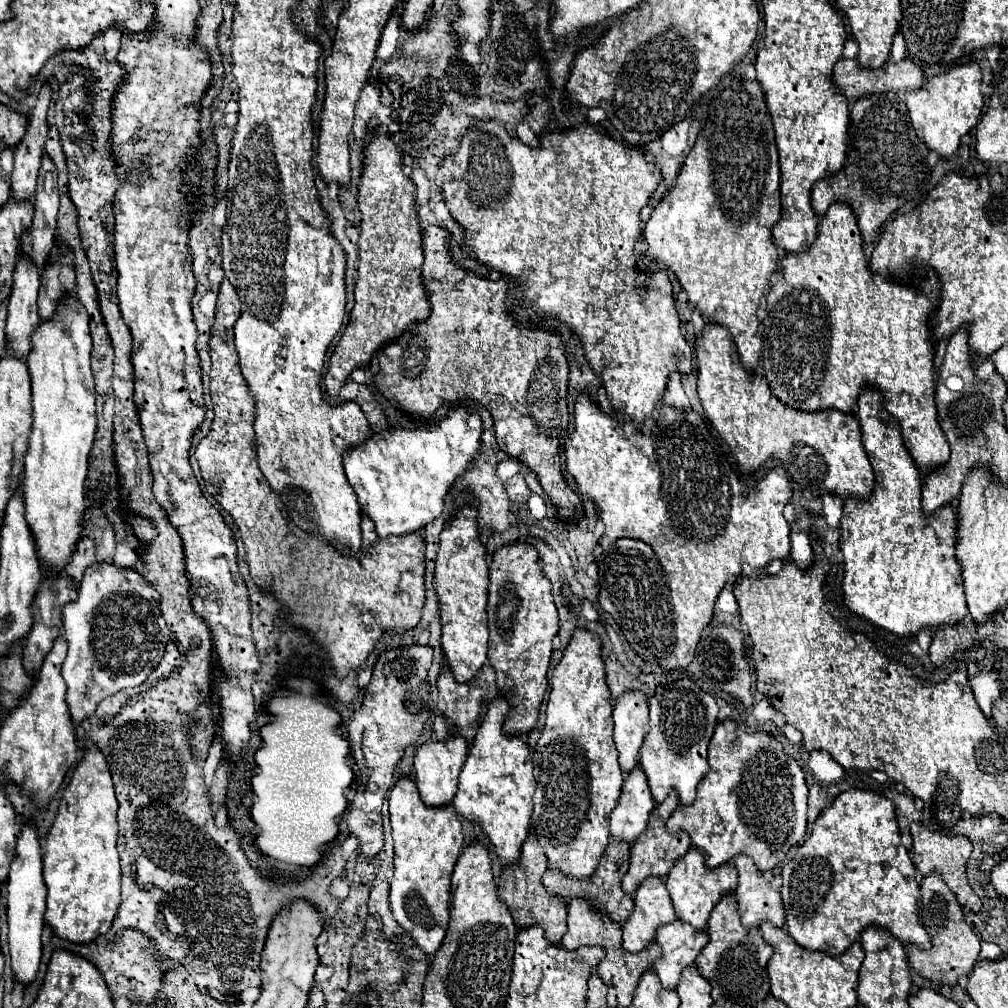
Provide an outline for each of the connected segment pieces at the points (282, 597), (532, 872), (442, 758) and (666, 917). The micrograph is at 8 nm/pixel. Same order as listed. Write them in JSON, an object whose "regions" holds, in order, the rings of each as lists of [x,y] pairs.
{"regions":[[[[224,278],[218,290],[216,314],[210,330],[208,352],[212,358],[212,372],[210,372],[210,396],[214,404],[214,420],[210,432],[200,440],[196,446],[196,460],[200,466],[200,474],[204,478],[206,490],[216,498],[216,502],[232,516],[234,524],[240,530],[240,538],[246,550],[246,562],[250,566],[252,580],[266,592],[272,592],[290,614],[290,624],[302,626],[308,632],[314,632],[314,638],[322,644],[332,660],[338,678],[344,678],[354,668],[362,666],[374,646],[378,644],[380,636],[388,630],[406,632],[420,622],[422,606],[424,606],[424,538],[420,534],[408,536],[388,536],[380,538],[374,532],[372,520],[362,514],[362,546],[360,554],[342,554],[336,550],[324,536],[306,534],[300,530],[292,518],[280,496],[272,492],[268,480],[258,468],[256,462],[256,434],[254,434],[254,400],[248,396],[248,386],[242,378],[238,366],[238,352],[234,348],[234,322],[240,318],[242,304],[238,300],[236,290]]],[[[530,832],[522,844],[520,860],[516,864],[504,866],[500,880],[498,880],[498,894],[500,894],[500,900],[512,912],[512,918],[518,924],[518,928],[524,928],[530,924],[540,924],[546,932],[546,940],[556,944],[556,942],[560,942],[560,938],[566,932],[568,902],[560,900],[560,896],[552,896],[542,886],[542,874],[546,872],[546,868],[548,868],[548,858],[544,856],[544,850],[540,848],[536,832]]],[[[462,736],[456,738],[448,738],[448,740],[428,740],[426,744],[418,746],[414,752],[414,778],[420,790],[420,796],[424,800],[426,806],[444,806],[450,804],[454,794],[456,794],[456,786],[458,786],[458,774],[466,762],[468,756],[468,744]]],[[[654,876],[642,882],[634,894],[634,912],[622,926],[624,930],[624,950],[626,952],[640,952],[650,940],[656,938],[656,928],[660,924],[670,924],[676,920],[672,898],[664,886],[664,880]]]]}

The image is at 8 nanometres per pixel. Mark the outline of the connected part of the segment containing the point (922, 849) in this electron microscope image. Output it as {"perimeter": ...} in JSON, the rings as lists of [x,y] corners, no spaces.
{"perimeter":[[[912,822],[910,824],[910,834],[912,834],[912,852],[914,852],[914,864],[918,868],[918,872],[922,876],[930,874],[932,870],[938,870],[944,878],[944,882],[948,884],[948,888],[956,894],[956,900],[972,910],[972,912],[980,912],[982,908],[982,902],[980,898],[972,892],[970,884],[968,884],[968,878],[966,878],[966,862],[968,862],[968,856],[972,852],[972,844],[966,836],[962,834],[942,834],[942,832],[934,832],[934,830],[928,830],[926,826],[922,826],[920,822]]]}

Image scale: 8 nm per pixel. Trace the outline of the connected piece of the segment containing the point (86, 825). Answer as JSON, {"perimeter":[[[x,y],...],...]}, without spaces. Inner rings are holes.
{"perimeter":[[[90,748],[84,752],[84,758],[80,760],[68,788],[64,790],[58,816],[46,836],[44,882],[48,888],[48,908],[44,920],[58,938],[64,938],[68,942],[88,944],[98,936],[106,934],[112,926],[112,920],[120,904],[120,878],[122,878],[120,860],[116,852],[116,836],[118,836],[116,810],[118,810],[118,800],[114,796],[114,786],[106,760],[100,754],[100,750]]]}

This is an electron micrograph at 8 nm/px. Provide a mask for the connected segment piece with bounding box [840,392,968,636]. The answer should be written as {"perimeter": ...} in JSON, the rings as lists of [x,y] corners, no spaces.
{"perimeter":[[[864,392],[856,402],[856,416],[862,428],[862,442],[874,468],[874,488],[868,500],[848,500],[840,520],[840,544],[844,554],[844,600],[846,606],[868,618],[872,624],[886,628],[898,636],[916,636],[922,628],[938,628],[964,622],[968,608],[964,600],[960,562],[956,560],[956,514],[954,504],[946,504],[928,518],[922,512],[920,496],[920,470],[912,464],[912,456],[900,440],[900,424],[894,416],[884,412],[880,392]]]}

